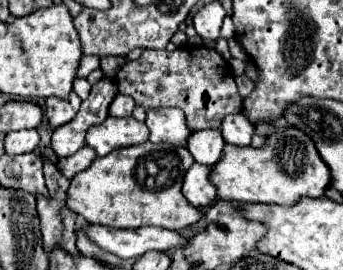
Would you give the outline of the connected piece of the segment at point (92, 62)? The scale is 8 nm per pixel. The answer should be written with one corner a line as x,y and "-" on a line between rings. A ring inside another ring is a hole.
84,55
80,59
80,65
78,65
78,71
76,71
76,77
88,77
90,71
98,69
100,67
100,59
94,57
94,55

